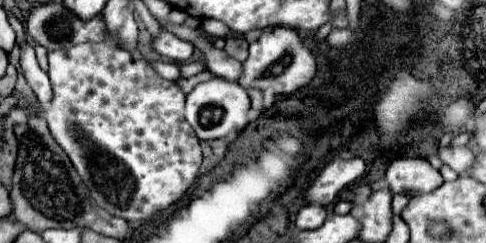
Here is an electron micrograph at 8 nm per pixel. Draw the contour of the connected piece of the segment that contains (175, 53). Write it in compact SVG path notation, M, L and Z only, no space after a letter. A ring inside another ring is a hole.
M161 31L161 35L155 39L153 43L153 51L173 59L173 61L179 61L179 63L185 63L191 59L193 55L193 45L191 43L185 43L181 39L177 39L175 35L169 35L167 31Z

